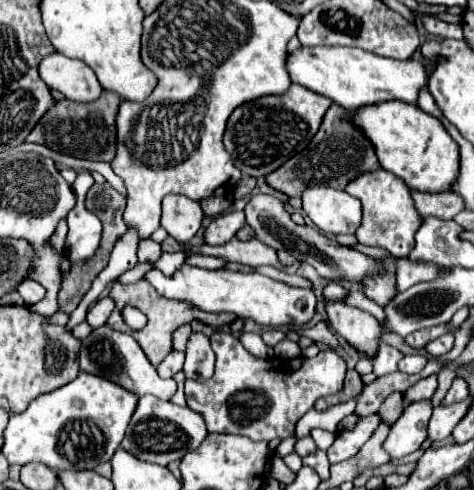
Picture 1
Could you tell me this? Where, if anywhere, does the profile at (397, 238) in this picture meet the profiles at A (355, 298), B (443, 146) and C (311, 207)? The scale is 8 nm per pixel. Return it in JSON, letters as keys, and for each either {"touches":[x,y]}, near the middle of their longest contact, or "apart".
{"A":"apart","B":{"touches":[397,176]},"C":{"touches":[361,207]}}

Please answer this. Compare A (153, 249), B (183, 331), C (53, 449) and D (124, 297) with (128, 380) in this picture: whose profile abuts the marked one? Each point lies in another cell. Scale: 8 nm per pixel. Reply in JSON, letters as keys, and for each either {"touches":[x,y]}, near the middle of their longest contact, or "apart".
{"A":"apart","B":"apart","C":{"touches":[111,382]},"D":{"touches":[135,340]}}

